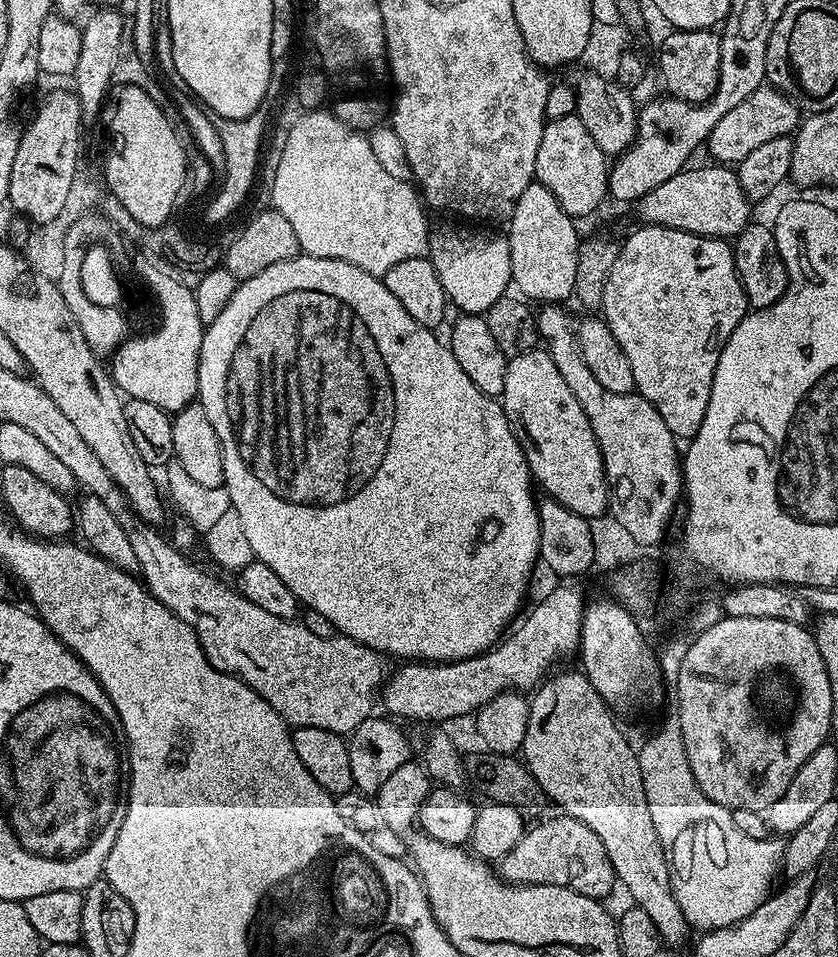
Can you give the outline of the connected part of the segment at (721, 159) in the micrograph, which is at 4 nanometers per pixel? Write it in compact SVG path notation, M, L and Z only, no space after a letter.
M765 86L754 90L750 98L746 98L730 114L719 120L718 126L708 135L706 149L720 166L738 166L746 154L751 154L757 146L770 142L773 138L792 136L802 120L801 109L789 96L784 96L777 88Z

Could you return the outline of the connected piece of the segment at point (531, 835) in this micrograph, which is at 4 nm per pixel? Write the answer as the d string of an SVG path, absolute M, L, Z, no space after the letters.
M556 814L553 820L541 819L539 822L541 824L536 824L525 831L524 836L518 842L516 846L509 853L506 853L504 857L500 858L498 861L498 872L503 879L507 880L509 884L549 884L550 886L566 886L570 890L574 890L578 894L586 894L590 898L594 898L598 901L603 901L604 896L608 896L612 892L612 884L614 888L614 877L612 875L612 863L610 858L606 854L606 846L602 846L602 838L598 838L598 834L594 834L594 830L590 830L590 826L586 826L582 822L578 822L578 818L573 816L566 816L563 814Z

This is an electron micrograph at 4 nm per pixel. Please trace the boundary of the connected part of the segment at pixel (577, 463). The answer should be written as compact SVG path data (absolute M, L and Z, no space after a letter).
M531 350L509 359L506 366L506 386L502 403L504 413L510 422L512 432L524 451L528 468L532 471L532 479L537 485L545 488L547 495L566 506L574 514L585 518L605 515L608 512L608 483L604 473L602 454L598 450L598 438L594 438L594 430L590 430L590 422L578 406L578 398L566 386L562 374L558 374L558 366L554 366L554 358L546 350Z

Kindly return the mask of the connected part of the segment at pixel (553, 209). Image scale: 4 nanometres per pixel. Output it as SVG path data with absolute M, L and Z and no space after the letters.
M530 182L526 190L522 190L522 198L518 198L507 224L515 291L532 302L564 302L567 296L569 299L576 290L574 274L578 270L578 250L582 239L581 233L576 233L577 221L558 206L554 194L550 194L546 186Z

